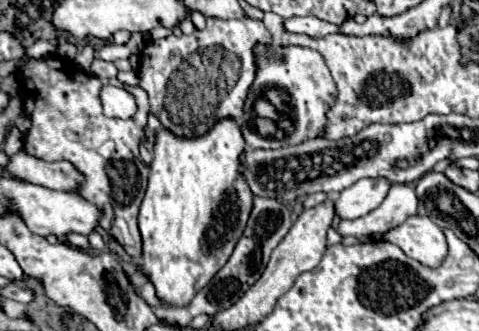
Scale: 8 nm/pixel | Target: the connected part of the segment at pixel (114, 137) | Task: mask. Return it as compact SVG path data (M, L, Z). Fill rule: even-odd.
M48 56L42 60L30 60L22 70L22 80L24 80L24 110L32 120L32 126L24 138L24 150L30 156L36 156L40 160L68 160L80 174L84 174L84 182L74 190L78 196L94 204L98 210L102 210L102 224L112 224L110 234L122 244L122 248L132 256L140 258L142 256L142 236L138 230L138 210L146 192L146 180L148 180L148 166L140 160L139 144L144 136L144 126L147 125L148 94L140 86L124 86L118 80L102 80L96 76L88 76L82 70L76 70L76 64L60 58L60 56ZM106 84L114 84L120 88L126 88L138 104L138 112L128 118L128 120L116 120L116 118L106 118L102 112L102 102L100 102L100 90Z

